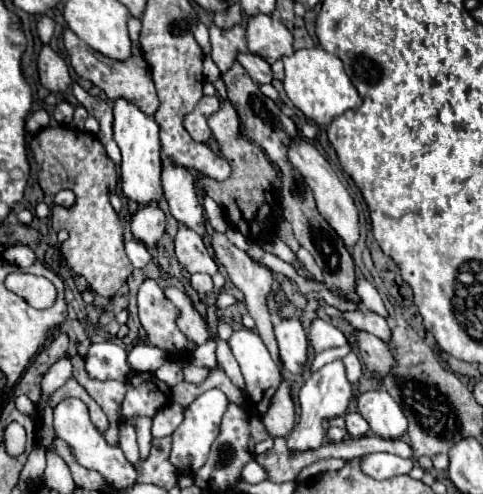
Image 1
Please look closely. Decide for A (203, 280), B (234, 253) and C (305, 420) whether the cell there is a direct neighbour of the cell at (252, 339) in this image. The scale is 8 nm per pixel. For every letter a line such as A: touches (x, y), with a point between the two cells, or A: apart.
A: apart
B: touches (268, 351)
C: apart

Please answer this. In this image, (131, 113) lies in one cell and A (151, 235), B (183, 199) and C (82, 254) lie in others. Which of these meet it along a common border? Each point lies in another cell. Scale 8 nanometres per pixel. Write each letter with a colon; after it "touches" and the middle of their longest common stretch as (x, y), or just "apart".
A: touches (146, 205)
B: touches (160, 176)
C: touches (117, 176)

